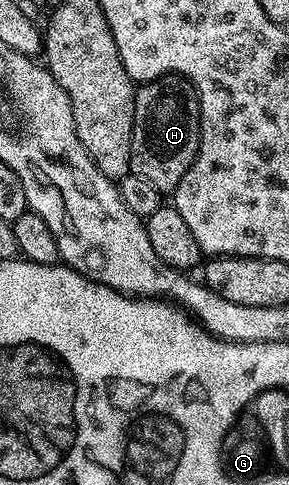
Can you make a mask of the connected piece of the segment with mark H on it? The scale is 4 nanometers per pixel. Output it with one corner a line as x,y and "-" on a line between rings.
180,74
146,79
136,93
129,171
147,178
162,194
172,193
192,166
201,145
201,97
192,80

